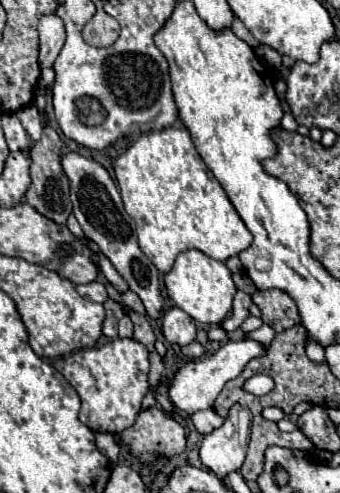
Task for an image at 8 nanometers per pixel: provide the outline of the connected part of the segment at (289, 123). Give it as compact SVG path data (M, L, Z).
M281 100L280 104L284 110L284 115L281 119L280 127L289 132L296 131L299 125L292 115L287 102L285 100Z

